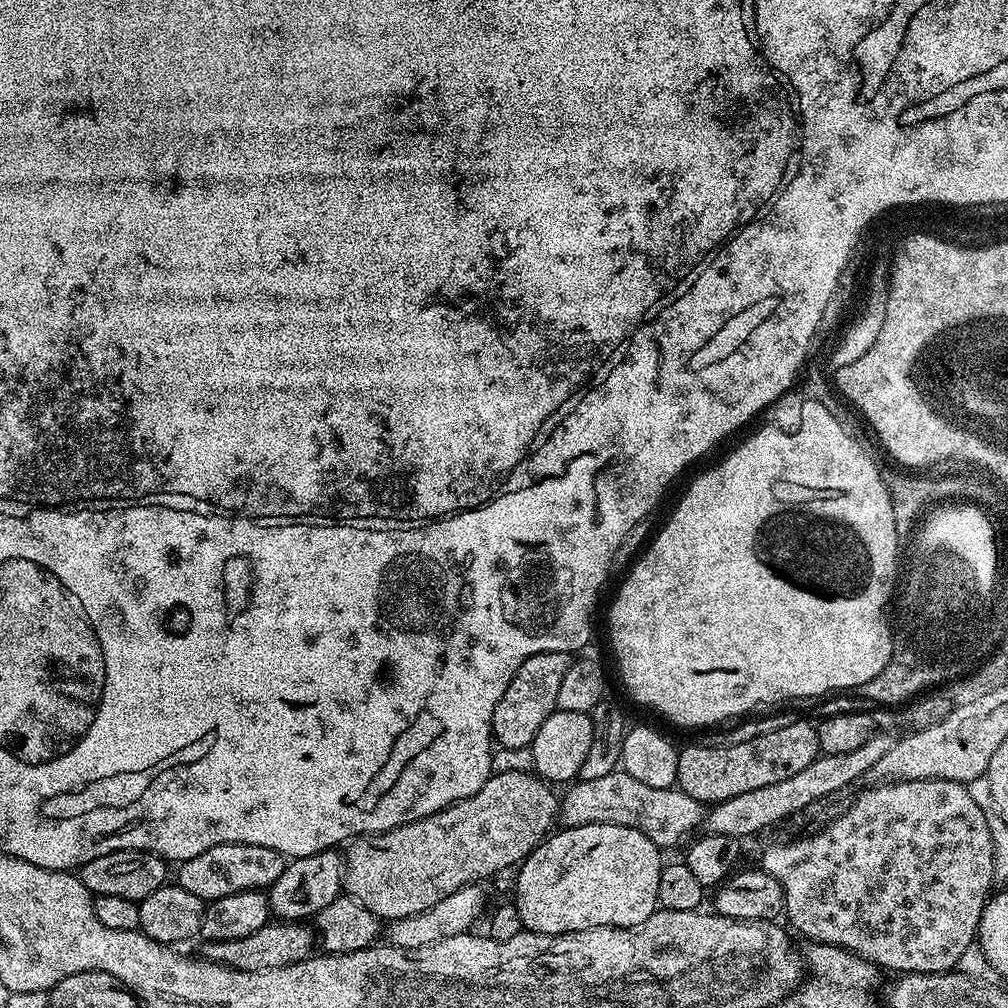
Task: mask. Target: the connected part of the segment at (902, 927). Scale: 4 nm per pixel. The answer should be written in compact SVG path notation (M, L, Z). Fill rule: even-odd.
M893 780L876 782L868 787L872 788L858 793L852 805L845 812L838 813L821 832L813 836L800 836L789 844L780 840L777 844L766 845L758 866L766 874L778 878L778 886L782 886L784 895L783 915L788 916L789 922L805 936L805 941L845 948L881 970L889 968L892 974L951 972L959 965L962 954L973 947L980 931L982 910L994 888L994 838L990 838L986 814L982 814L974 798L970 798L967 783L959 780Z

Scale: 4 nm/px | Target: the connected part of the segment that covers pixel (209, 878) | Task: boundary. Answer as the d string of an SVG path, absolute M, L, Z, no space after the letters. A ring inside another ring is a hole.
M219 844L210 846L202 854L189 860L179 861L174 872L175 883L182 890L190 890L190 894L198 894L198 898L211 902L218 898L226 898L226 894L238 894L253 890L267 890L278 878L282 878L282 870L286 857L281 852L270 850L266 846L253 844Z

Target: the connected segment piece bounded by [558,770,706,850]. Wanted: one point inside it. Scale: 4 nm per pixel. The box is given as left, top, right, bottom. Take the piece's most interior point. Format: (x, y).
(665, 815)

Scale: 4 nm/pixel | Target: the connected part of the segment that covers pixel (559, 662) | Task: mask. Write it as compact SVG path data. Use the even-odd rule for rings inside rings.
M543 652L534 654L518 666L506 694L502 694L498 706L494 706L492 719L492 739L501 748L527 748L538 734L542 722L557 711L560 691L566 687L566 670L570 663L569 653Z

